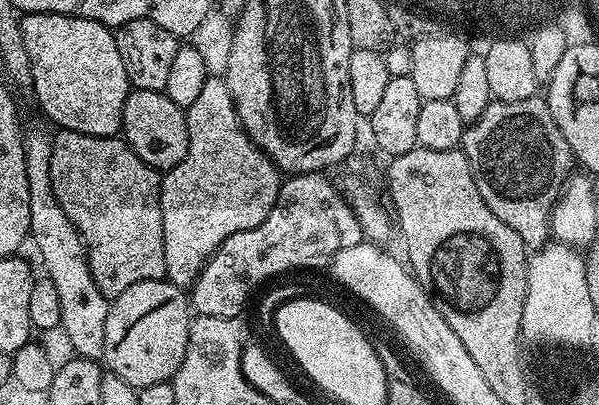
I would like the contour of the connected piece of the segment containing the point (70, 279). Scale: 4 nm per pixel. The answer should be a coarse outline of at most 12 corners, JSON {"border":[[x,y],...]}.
{"border":[[26,128],[29,237],[59,290],[61,332],[103,358],[110,298],[51,191],[53,138]]}

